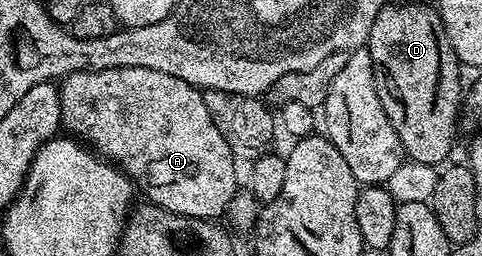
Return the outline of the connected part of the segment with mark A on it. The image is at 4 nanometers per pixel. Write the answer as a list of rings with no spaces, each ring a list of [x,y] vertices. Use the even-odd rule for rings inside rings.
[[[121,67],[120,69],[106,69],[105,71],[89,71],[82,69],[76,73],[70,73],[62,78],[59,85],[59,98],[61,99],[61,115],[63,116],[62,128],[68,134],[74,135],[80,142],[86,143],[100,157],[111,162],[112,165],[119,166],[132,182],[141,190],[148,202],[152,205],[159,205],[165,211],[185,215],[186,217],[196,217],[197,219],[219,219],[219,216],[226,214],[231,207],[231,201],[235,198],[237,184],[235,185],[235,164],[237,158],[232,153],[229,145],[225,143],[224,136],[217,131],[213,118],[209,115],[209,110],[205,105],[202,92],[194,85],[185,83],[173,75],[165,75],[165,71],[149,71],[149,67]]]

